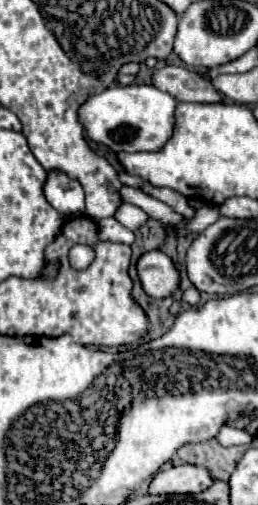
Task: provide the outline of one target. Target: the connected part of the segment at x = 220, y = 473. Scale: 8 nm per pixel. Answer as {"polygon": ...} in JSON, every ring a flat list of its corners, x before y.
{"polygon":[[209,439,203,443,187,443,177,451,179,459,193,465,203,465,211,471,213,479,227,481,235,471,241,459,241,445,239,447,223,447,217,439]]}

